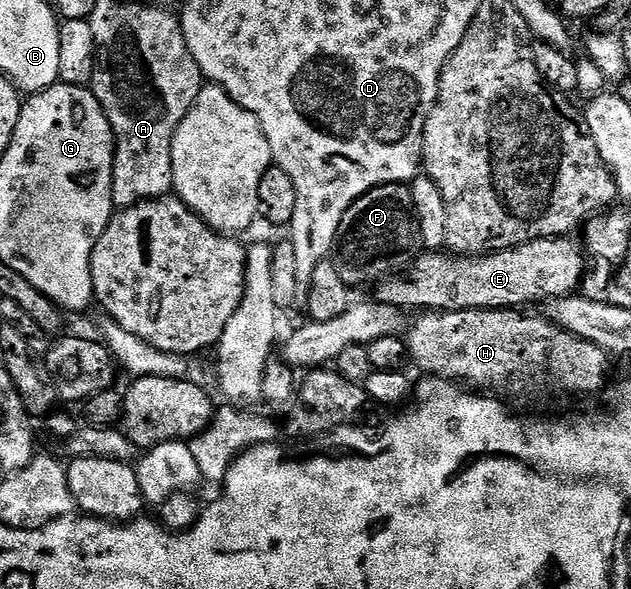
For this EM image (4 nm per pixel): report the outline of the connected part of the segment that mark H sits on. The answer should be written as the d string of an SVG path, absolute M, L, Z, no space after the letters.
M497 308L497 309L468 309L465 312L435 312L432 310L426 311L413 325L404 333L403 339L407 349L408 359L411 364L417 368L422 368L422 373L436 374L442 378L448 378L454 382L464 382L470 389L480 390L485 394L492 394L498 398L509 398L505 396L521 396L524 392L533 392L536 388L553 387L557 392L570 392L573 396L585 396L588 392L597 392L605 384L605 379L609 376L609 360L610 353L605 349L595 346L591 342L587 342L583 338L579 338L575 334L571 334L567 330L563 330L557 324L552 324L550 320L545 319L544 315L524 316L524 311L514 310L512 308Z

